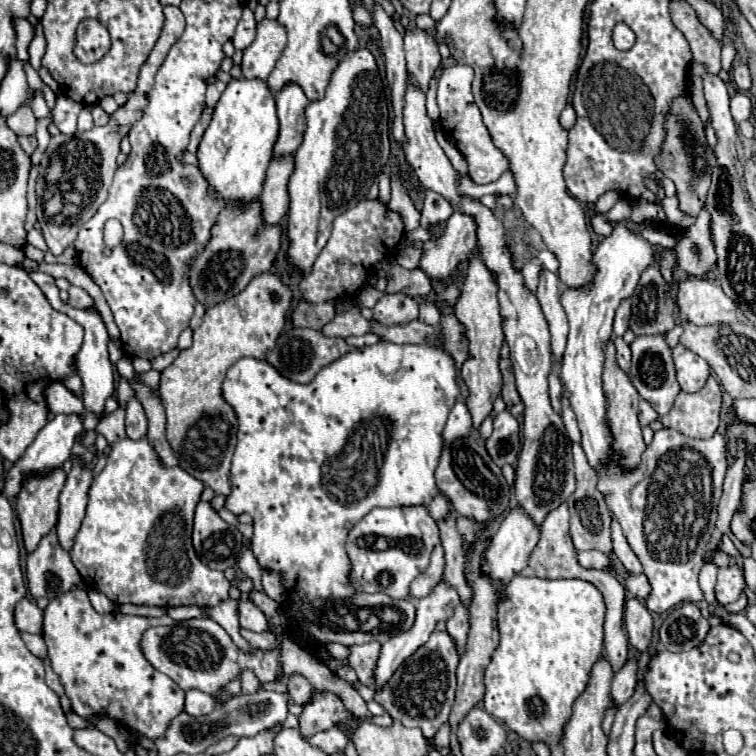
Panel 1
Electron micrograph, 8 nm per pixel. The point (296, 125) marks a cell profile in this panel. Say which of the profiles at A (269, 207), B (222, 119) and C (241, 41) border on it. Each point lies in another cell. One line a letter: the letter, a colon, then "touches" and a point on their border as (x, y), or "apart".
A: touches (283, 154)
B: touches (278, 123)
C: apart

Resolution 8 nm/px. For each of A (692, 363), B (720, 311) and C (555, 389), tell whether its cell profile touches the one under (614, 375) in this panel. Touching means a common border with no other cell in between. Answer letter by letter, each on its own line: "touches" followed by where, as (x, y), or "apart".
A: apart
B: apart
C: apart

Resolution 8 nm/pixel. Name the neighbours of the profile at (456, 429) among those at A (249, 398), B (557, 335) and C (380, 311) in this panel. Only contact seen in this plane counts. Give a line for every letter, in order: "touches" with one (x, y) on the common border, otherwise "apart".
A: touches (446, 420)
B: apart
C: apart

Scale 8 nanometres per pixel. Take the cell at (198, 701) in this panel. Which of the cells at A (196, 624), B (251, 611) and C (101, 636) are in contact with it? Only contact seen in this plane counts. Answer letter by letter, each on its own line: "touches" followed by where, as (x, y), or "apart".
A: touches (201, 690)
B: apart
C: touches (184, 700)

